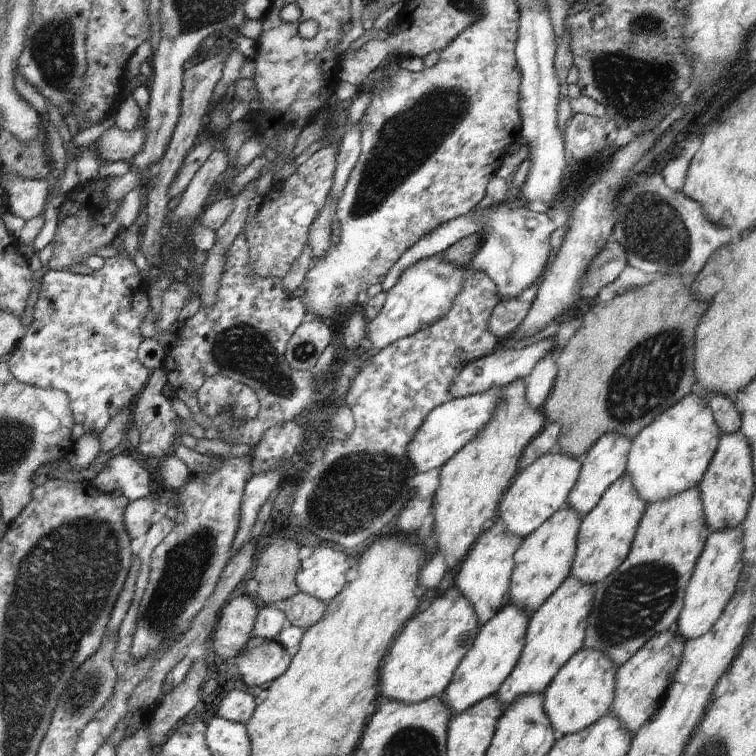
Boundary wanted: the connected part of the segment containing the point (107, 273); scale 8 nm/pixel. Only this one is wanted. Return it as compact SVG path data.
M125 227L118 228L116 237L107 246L118 253L107 257L99 270L78 275L50 269L44 274L29 330L9 362L10 371L22 383L44 389L59 389L70 395L70 405L80 433L100 435L115 416L127 409L141 394L152 375L137 356L139 346L145 340L140 335L141 324L152 311L152 302L147 280L141 277L133 257L123 248L125 232Z

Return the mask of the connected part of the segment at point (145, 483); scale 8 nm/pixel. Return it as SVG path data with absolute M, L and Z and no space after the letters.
M123 452L111 457L91 484L105 494L120 490L130 501L136 501L152 495L153 479L140 457Z

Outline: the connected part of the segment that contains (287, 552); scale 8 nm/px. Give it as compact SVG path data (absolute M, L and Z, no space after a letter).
M285 539L270 544L259 553L253 568L255 580L259 582L259 596L269 605L302 592L298 583L298 572L302 568L299 550L298 542Z

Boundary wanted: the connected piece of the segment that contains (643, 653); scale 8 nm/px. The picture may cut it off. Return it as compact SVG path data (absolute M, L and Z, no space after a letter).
M675 625L665 632L660 632L633 658L618 668L613 710L618 714L622 725L632 734L649 722L665 704L671 681L683 658L685 640L680 639L676 632Z

